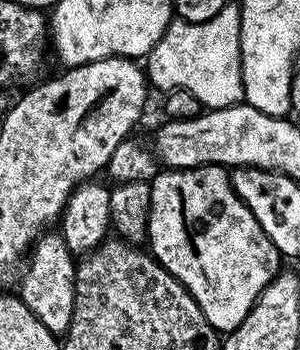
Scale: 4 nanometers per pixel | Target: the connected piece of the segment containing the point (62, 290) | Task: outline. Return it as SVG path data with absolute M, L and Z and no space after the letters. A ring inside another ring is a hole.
M50 230L36 239L29 251L18 287L18 297L45 324L51 334L67 333L74 312L76 262L59 231Z

